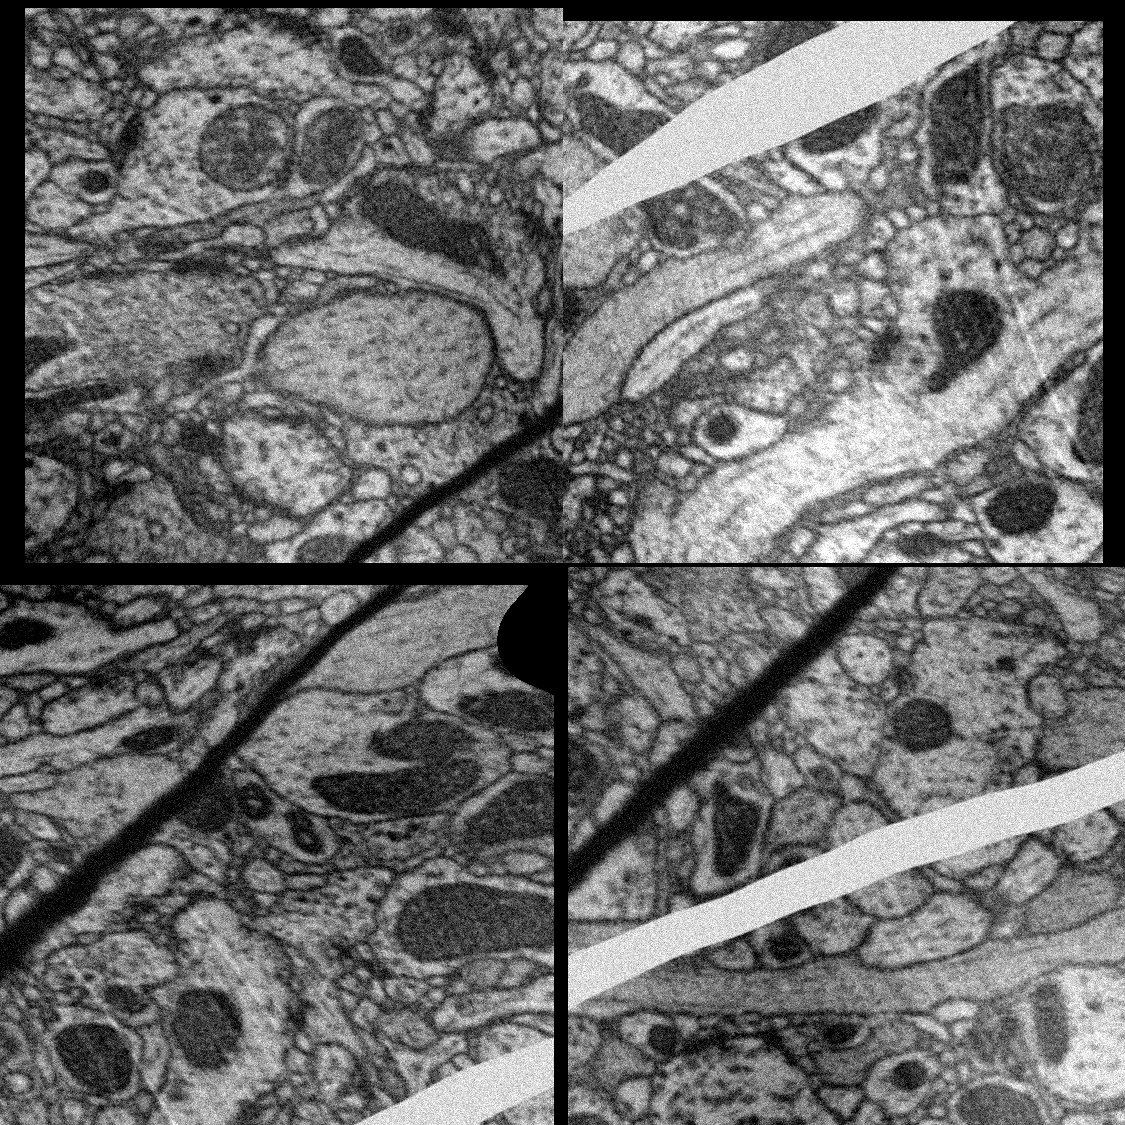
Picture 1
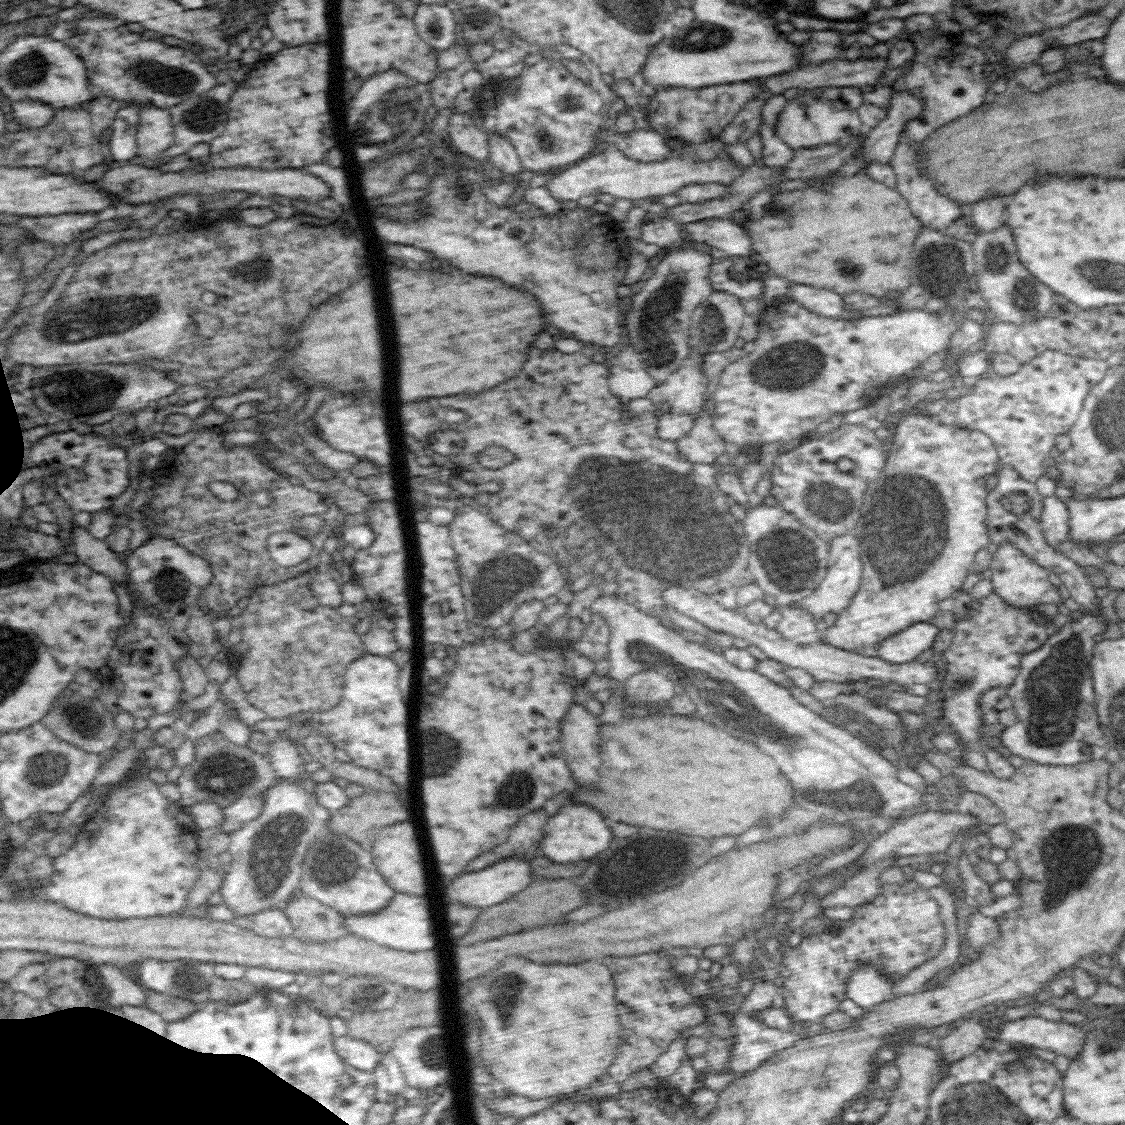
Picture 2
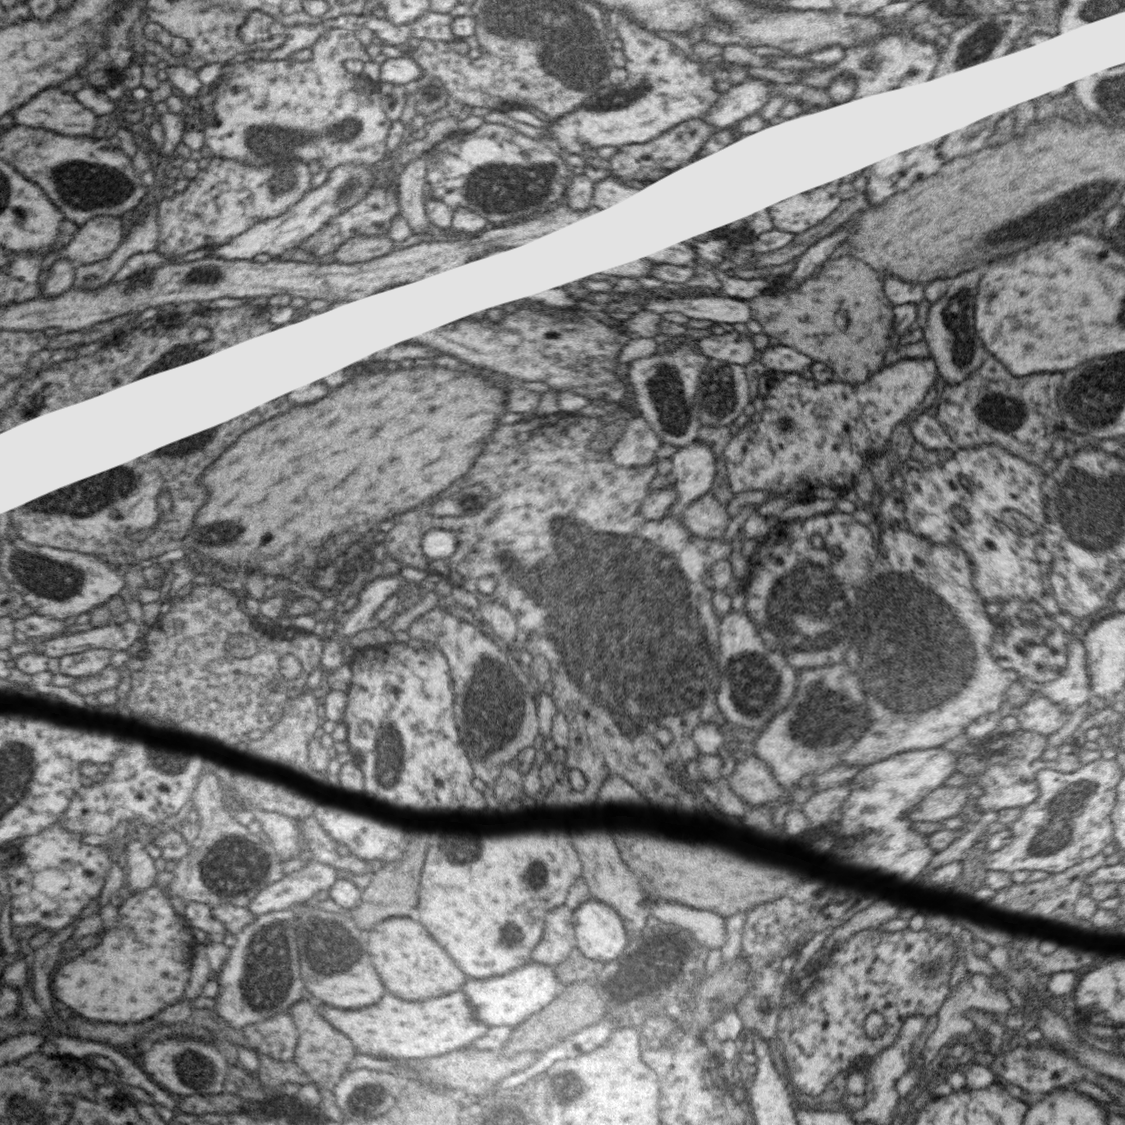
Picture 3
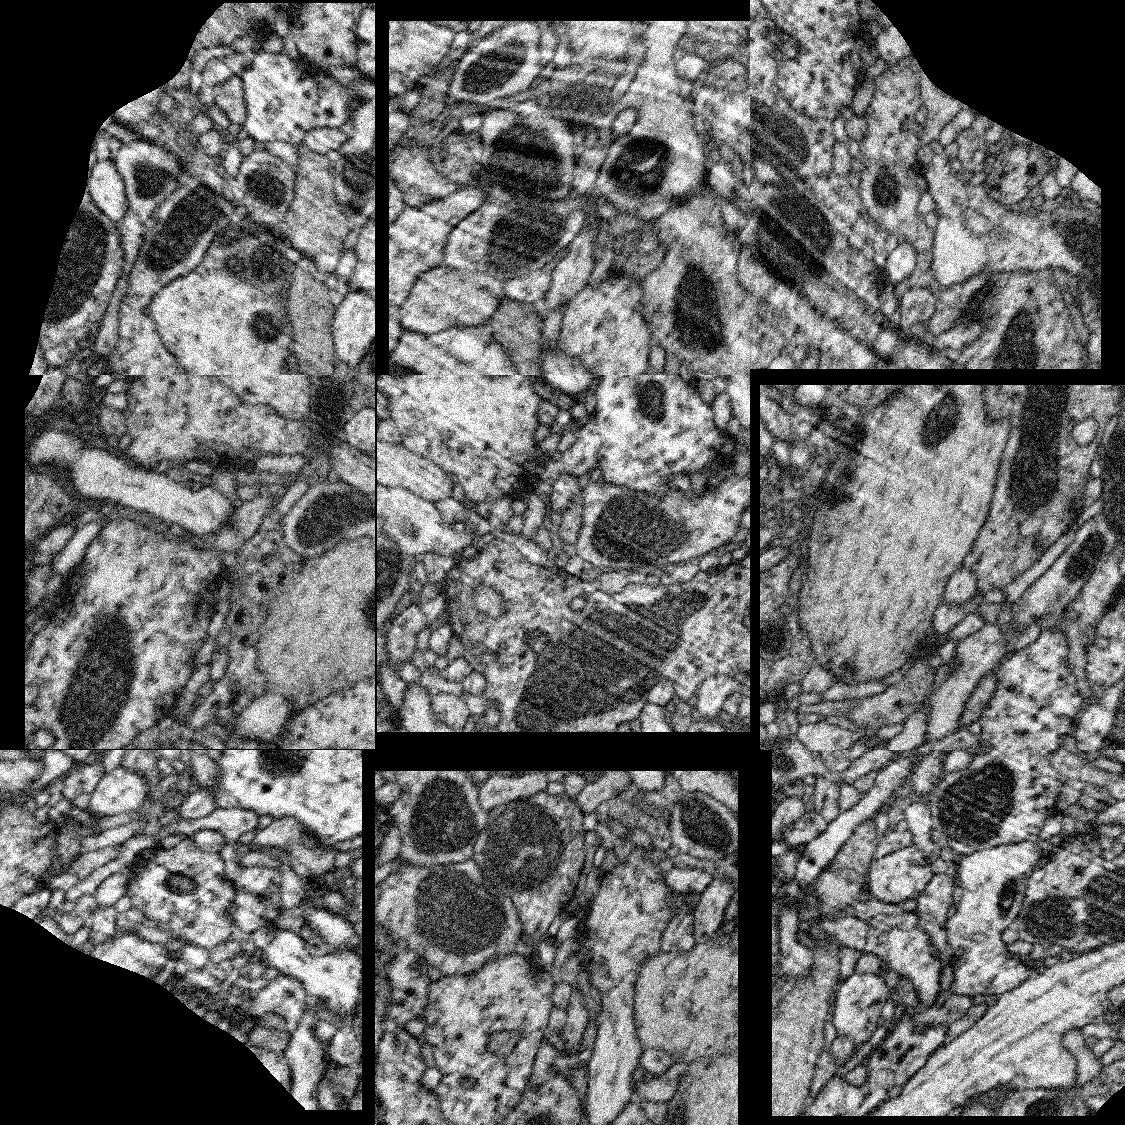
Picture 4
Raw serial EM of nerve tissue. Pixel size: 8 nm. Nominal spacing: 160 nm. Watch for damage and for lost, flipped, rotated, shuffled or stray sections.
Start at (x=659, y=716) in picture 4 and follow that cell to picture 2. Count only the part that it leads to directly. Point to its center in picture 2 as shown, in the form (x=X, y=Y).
(x=685, y=391)

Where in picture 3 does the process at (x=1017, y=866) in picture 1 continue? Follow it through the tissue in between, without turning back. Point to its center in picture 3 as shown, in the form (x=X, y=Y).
(x=506, y=1002)

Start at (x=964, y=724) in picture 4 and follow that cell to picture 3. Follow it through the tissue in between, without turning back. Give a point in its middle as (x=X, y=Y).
(x=355, y=250)

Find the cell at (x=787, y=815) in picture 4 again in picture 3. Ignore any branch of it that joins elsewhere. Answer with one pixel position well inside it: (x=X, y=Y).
(x=735, y=349)

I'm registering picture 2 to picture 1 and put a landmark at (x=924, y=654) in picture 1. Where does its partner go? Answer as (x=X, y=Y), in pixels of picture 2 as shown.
(x=455, y=673)

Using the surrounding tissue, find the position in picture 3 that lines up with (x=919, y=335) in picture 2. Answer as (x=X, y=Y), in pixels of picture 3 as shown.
(x=887, y=405)

